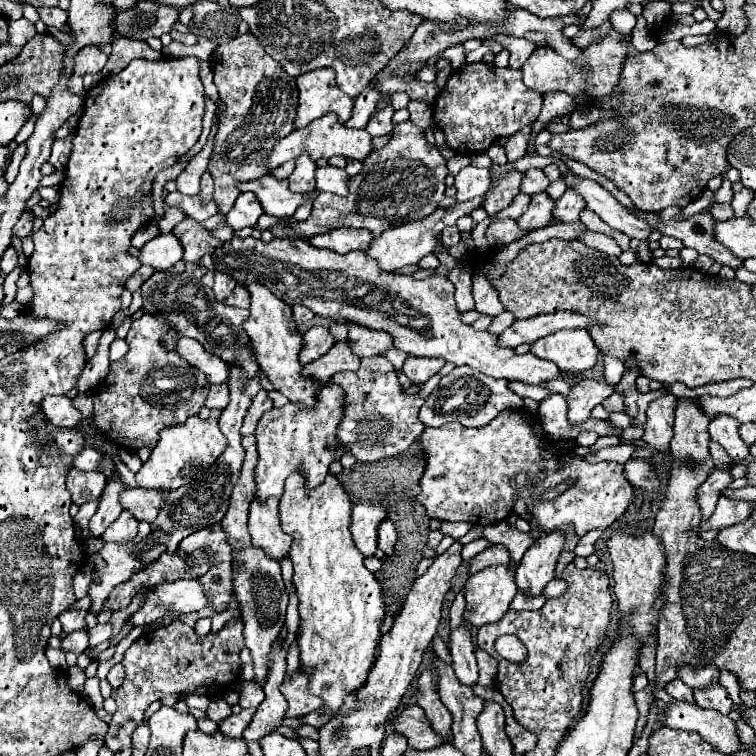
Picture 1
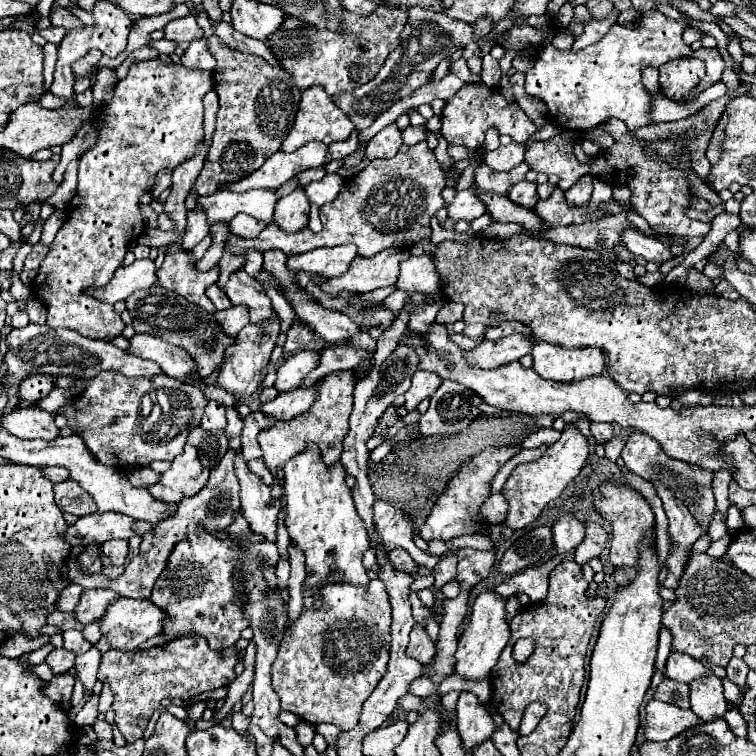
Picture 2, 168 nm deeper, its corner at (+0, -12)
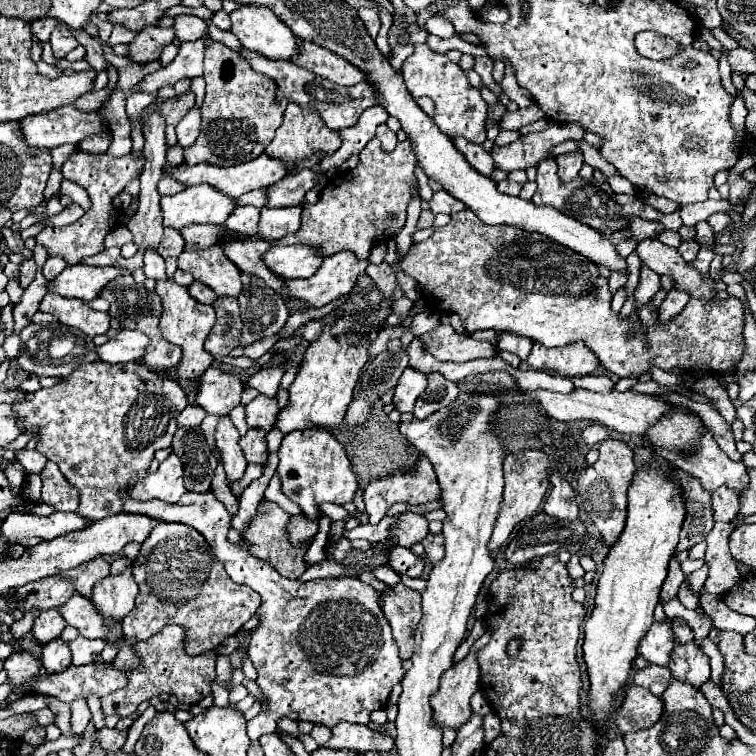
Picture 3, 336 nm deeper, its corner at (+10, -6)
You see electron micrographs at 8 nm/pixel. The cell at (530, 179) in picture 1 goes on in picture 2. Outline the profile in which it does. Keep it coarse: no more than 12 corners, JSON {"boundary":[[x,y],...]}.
{"boundary":[[522,180],[508,190],[508,198],[534,208],[538,202],[536,182]]}

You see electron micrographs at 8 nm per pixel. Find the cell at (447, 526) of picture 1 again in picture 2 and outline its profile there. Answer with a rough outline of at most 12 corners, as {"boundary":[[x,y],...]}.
{"boundary":[[384,500],[374,502],[376,532],[388,550],[404,548],[424,568],[436,556],[412,542],[410,512]]}

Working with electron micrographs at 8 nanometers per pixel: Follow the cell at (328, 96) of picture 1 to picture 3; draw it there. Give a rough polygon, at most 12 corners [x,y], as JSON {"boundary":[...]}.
{"boundary":[[288,104],[266,154],[288,170],[340,148],[318,110]]}

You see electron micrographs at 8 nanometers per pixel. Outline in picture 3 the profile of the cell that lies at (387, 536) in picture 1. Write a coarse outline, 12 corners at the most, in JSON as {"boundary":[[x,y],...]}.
{"boundary":[[396,546],[388,554],[388,566],[398,574],[418,578],[424,558],[410,548]]}

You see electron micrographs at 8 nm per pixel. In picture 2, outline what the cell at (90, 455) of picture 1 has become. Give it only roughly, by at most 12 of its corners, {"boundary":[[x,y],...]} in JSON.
{"boundary":[[44,466],[42,472],[52,482],[68,480],[64,468]]}

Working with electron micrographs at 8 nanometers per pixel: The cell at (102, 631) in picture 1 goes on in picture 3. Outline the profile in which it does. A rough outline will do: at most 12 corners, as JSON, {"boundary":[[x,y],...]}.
{"boundary":[[82,698],[72,702],[72,734],[80,736],[90,722]]}

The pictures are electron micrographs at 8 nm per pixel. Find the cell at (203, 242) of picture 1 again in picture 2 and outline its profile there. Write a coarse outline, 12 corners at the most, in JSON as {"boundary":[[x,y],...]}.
{"boundary":[[170,246],[156,276],[162,288],[216,312],[206,288],[218,282],[218,266],[198,272],[190,252]]}

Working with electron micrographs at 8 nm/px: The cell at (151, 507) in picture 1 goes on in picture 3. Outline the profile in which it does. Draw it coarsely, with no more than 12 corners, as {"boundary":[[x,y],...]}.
{"boundary":[[78,512],[50,516],[10,514],[2,522],[8,540],[52,540],[86,528]]}

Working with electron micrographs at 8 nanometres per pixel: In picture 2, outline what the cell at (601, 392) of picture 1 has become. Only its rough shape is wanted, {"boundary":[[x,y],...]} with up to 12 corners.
{"boundary":[[574,426],[502,488],[504,524],[530,526],[588,460]]}

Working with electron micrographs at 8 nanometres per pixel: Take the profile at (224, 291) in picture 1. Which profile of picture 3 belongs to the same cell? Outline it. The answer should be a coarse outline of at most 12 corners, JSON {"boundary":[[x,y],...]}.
{"boundary":[[200,282],[188,286],[190,294],[202,304],[214,304],[216,294]]}

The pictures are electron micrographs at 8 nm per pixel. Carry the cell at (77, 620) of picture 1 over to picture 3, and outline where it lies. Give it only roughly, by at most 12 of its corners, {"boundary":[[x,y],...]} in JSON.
{"boundary":[[62,638],[42,646],[46,672],[70,666],[70,646]]}

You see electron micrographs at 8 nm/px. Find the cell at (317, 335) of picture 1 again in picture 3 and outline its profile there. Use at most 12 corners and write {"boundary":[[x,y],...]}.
{"boundary":[[262,368],[248,386],[264,396],[276,396],[284,368]]}

